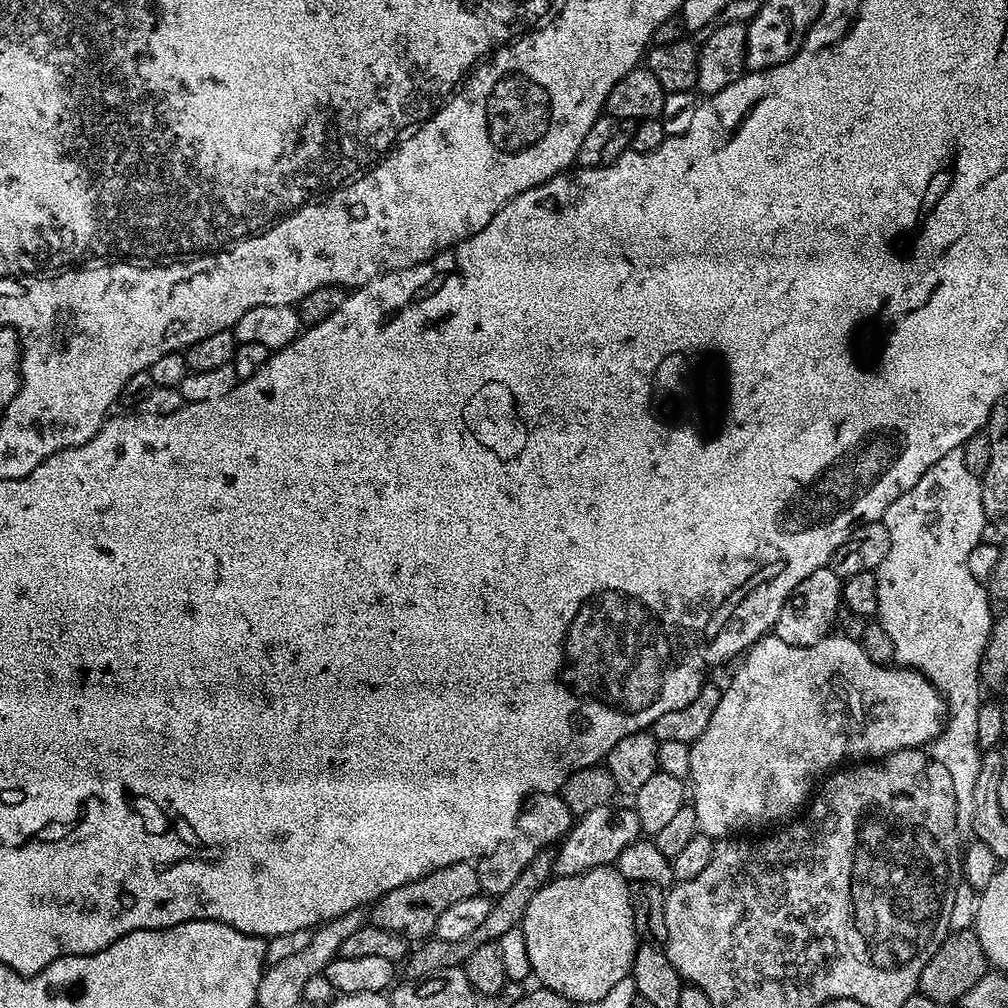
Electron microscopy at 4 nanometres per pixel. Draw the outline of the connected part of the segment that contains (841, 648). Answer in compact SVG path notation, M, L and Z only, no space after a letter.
M769 634L763 636L759 642L743 653L742 659L736 666L736 673L733 674L732 681L726 686L723 685L718 710L714 710L714 718L710 718L710 726L706 726L703 734L690 745L690 770L687 775L687 779L690 781L690 807L696 811L697 829L703 835L713 838L732 838L743 833L740 832L743 828L760 828L763 824L777 823L776 825L779 825L781 822L791 821L809 803L817 781L827 777L833 770L839 769L845 762L867 760L875 762L898 750L923 749L925 746L931 745L932 741L939 736L946 723L944 697L921 672L915 672L914 669L903 666L870 662L870 658L866 658L866 650L860 642L846 638L843 634L829 634L823 640L814 642L810 646L798 646L797 648L790 646L790 642L782 642L782 638Z

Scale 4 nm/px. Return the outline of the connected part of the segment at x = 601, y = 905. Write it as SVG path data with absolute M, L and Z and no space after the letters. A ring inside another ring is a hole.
M615 866L592 868L577 876L556 876L530 898L526 914L520 923L522 938L526 938L526 955L530 958L532 976L543 987L557 992L573 1005L594 1002L603 998L608 991L632 971L636 957L638 937L632 913L632 893L629 881Z

